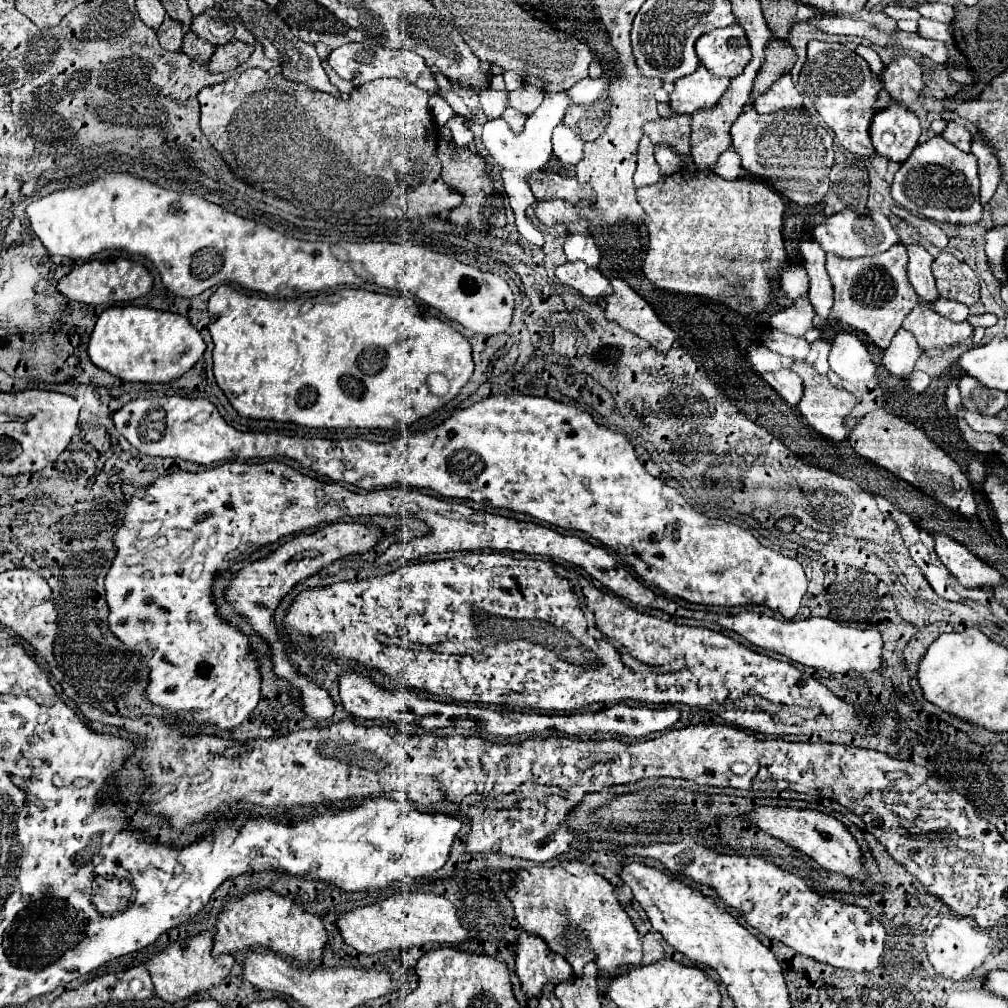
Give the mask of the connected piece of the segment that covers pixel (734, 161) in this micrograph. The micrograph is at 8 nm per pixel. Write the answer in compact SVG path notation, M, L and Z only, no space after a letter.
M733 148L725 150L725 154L719 156L713 172L715 172L717 176L725 178L725 180L737 178L737 176L741 174L741 158L739 158L739 154L737 154Z

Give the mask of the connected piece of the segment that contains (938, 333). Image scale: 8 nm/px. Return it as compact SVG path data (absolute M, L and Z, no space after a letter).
M927 304L915 306L903 320L903 328L909 330L921 350L949 348L971 338L973 328L969 322L951 322L933 312Z

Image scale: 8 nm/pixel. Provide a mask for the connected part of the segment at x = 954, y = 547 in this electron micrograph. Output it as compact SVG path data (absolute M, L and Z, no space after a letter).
M935 536L935 552L945 568L955 576L955 580L965 588L983 588L997 586L1001 582L1001 574L981 562L975 554L971 554L963 544L951 540L949 536Z

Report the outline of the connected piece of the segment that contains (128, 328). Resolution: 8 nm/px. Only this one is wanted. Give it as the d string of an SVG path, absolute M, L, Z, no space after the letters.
M137 306L107 308L91 334L93 364L123 382L171 382L181 378L203 356L205 342L185 316Z

